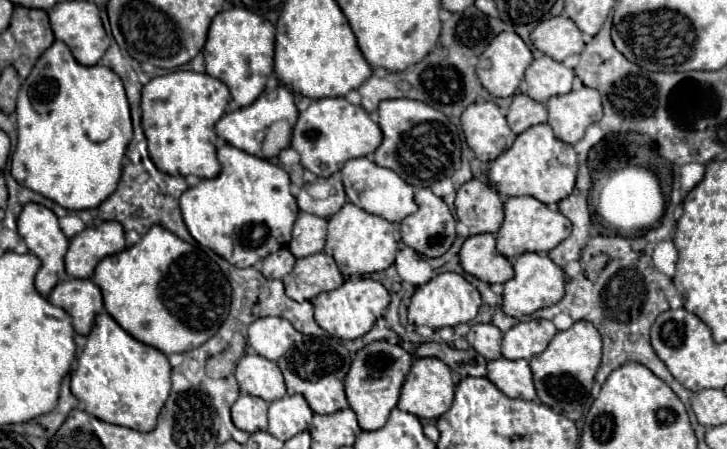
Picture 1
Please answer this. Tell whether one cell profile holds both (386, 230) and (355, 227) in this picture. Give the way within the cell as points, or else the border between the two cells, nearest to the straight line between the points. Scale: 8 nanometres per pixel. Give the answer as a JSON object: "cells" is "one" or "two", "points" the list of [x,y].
{"cells":"one","points":[[371,228]]}

